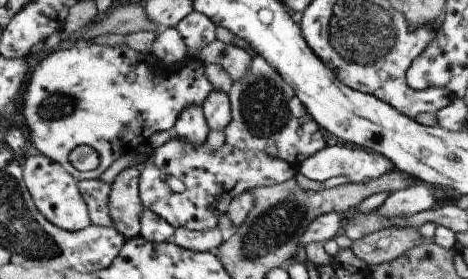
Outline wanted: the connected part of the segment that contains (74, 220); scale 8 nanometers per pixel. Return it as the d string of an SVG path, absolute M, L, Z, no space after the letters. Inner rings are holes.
M31 151L22 160L22 169L23 181L30 194L30 201L34 203L44 219L67 232L77 232L92 225L87 203L77 188L78 181L59 163L48 159L45 155Z

